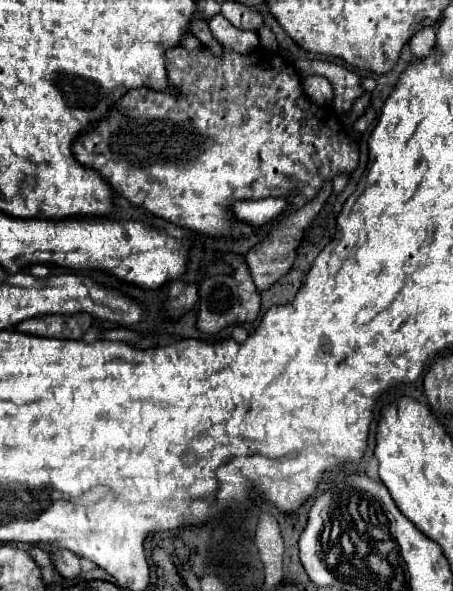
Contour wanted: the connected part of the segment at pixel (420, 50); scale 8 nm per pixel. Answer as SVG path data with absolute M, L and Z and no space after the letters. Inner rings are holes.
M422 28L412 40L410 40L410 52L414 58L426 58L436 46L436 32L432 28Z

